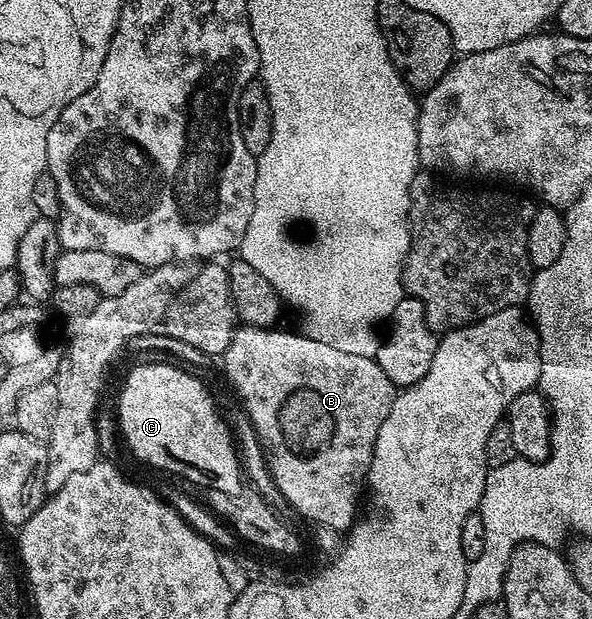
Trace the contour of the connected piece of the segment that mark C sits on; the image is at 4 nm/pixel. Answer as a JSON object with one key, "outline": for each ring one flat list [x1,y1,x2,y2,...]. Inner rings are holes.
{"outline":[[139,363,136,369,127,373,123,381,123,390,119,393,119,413,117,425,122,440,147,465,155,469,164,469,167,473,176,473,187,481,203,489,216,489,228,495,236,493,245,479,241,468,239,450,235,444,232,430,223,422,223,415,216,406,216,398,207,394,200,378,186,373,177,367,165,367,154,363]]}

